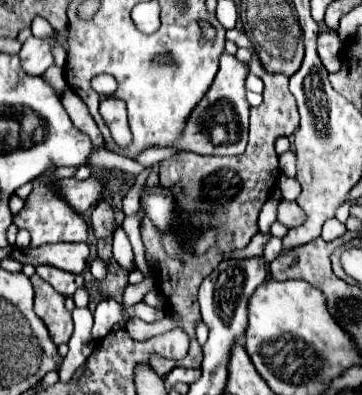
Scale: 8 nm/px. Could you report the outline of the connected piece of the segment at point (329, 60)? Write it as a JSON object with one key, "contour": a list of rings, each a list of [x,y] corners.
{"contour":[[[324,31],[318,37],[318,55],[324,63],[324,67],[328,69],[328,73],[336,73],[340,71],[340,39],[334,31]]]}

